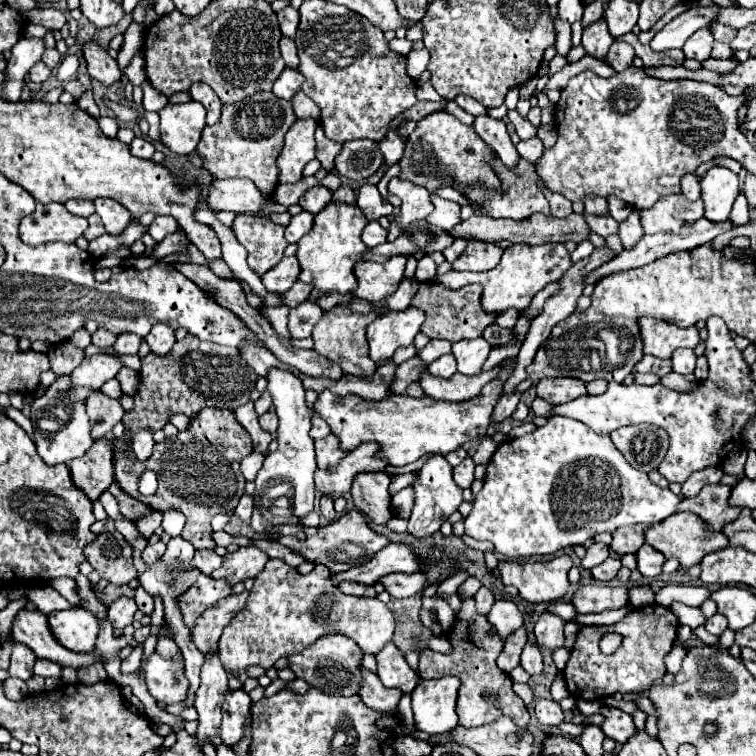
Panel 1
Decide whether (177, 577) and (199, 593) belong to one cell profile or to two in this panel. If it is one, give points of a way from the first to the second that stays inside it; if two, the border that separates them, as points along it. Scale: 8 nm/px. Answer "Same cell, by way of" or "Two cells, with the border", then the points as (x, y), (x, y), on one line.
Two cells, with the border (190, 628), (184, 624), (178, 600), (184, 592), (187, 592), (194, 585), (194, 582), (196, 582), (201, 573)

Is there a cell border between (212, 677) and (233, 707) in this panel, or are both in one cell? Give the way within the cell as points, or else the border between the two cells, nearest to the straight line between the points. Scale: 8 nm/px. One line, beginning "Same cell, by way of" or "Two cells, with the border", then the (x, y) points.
Two cells, with the border (219, 735), (220, 724), (223, 718), (222, 706), (225, 700), (225, 693), (229, 690)

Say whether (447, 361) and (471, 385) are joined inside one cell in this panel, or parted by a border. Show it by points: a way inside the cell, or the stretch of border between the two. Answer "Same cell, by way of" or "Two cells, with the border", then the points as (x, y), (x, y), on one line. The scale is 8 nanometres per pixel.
Two cells, with the border (427, 369), (430, 371), (430, 374), (433, 374), (434, 376), (442, 376), (442, 378), (452, 377), (457, 371)

